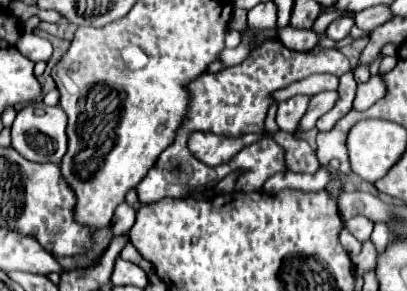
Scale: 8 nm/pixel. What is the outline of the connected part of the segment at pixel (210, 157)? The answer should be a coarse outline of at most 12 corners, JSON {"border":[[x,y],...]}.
{"border":[[208,132],[190,136],[192,154],[208,164],[228,162],[260,134],[238,138]]}

